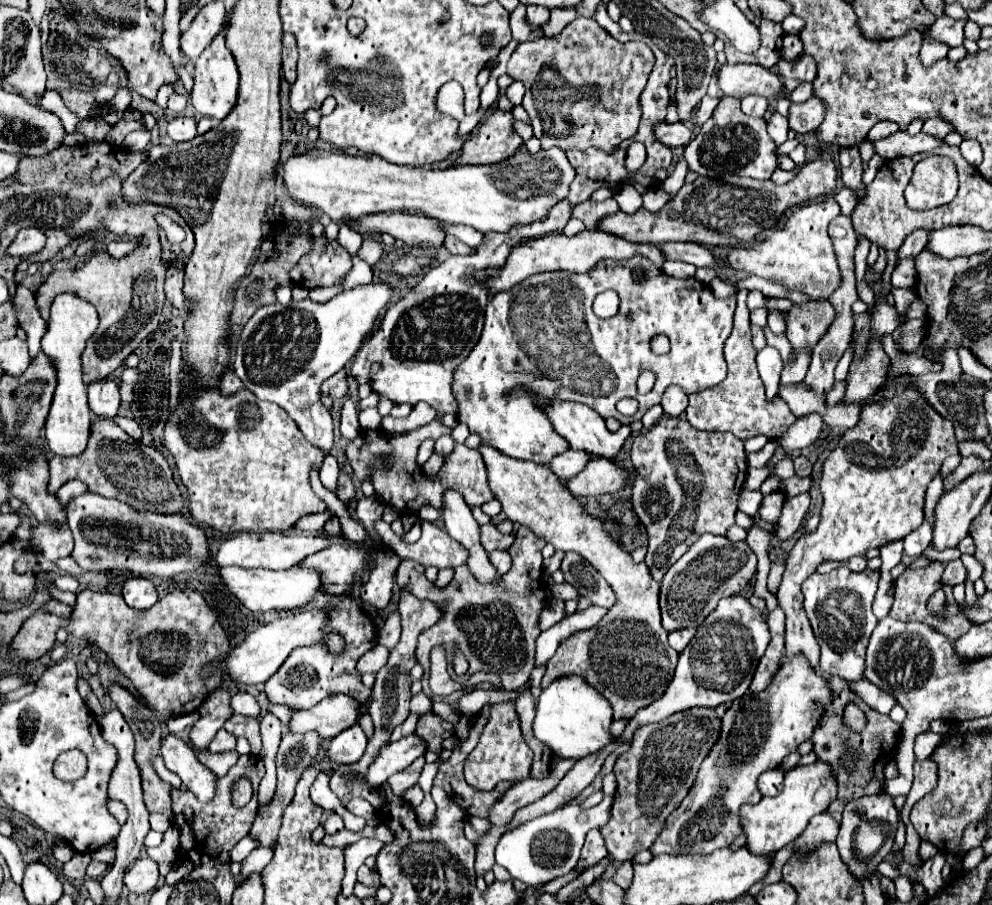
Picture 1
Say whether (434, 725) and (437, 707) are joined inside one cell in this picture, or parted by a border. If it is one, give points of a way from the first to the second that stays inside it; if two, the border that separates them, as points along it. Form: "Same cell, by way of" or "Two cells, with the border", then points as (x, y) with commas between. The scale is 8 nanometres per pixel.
Two cells, with the border (432, 712), (440, 716), (440, 718), (446, 720), (446, 722), (449, 722), (449, 725), (451, 727)

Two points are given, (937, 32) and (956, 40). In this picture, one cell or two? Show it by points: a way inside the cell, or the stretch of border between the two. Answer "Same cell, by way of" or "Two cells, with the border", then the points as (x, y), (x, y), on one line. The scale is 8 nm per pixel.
Same cell, by way of (947, 35)

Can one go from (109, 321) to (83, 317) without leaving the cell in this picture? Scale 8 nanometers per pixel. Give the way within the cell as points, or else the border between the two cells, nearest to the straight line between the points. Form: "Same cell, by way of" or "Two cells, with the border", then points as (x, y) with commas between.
Two cells, with the border (69, 294), (79, 296), (82, 300), (93, 304), (98, 313), (98, 329), (94, 332), (93, 336), (90, 336), (86, 346)

